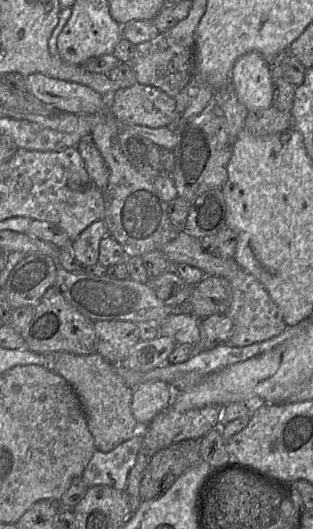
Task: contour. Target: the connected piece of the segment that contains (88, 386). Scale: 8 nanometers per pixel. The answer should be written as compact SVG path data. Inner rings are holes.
M66 352L48 354L46 368L63 377L76 392L86 414L87 426L96 450L107 453L140 431L132 410L132 389L116 372L116 366L98 353L76 355Z

